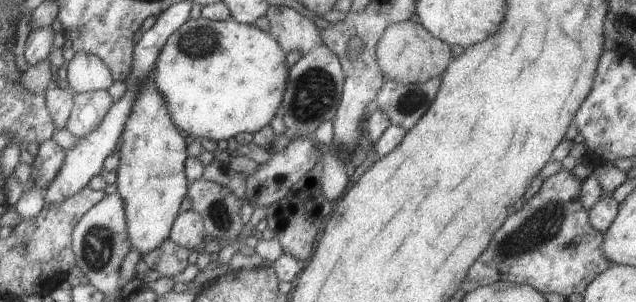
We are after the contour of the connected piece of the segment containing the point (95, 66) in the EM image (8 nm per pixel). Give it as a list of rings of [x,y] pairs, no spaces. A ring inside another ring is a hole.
[[[75,52],[64,65],[67,68],[65,79],[74,94],[106,90],[113,83],[106,65],[94,55]]]

